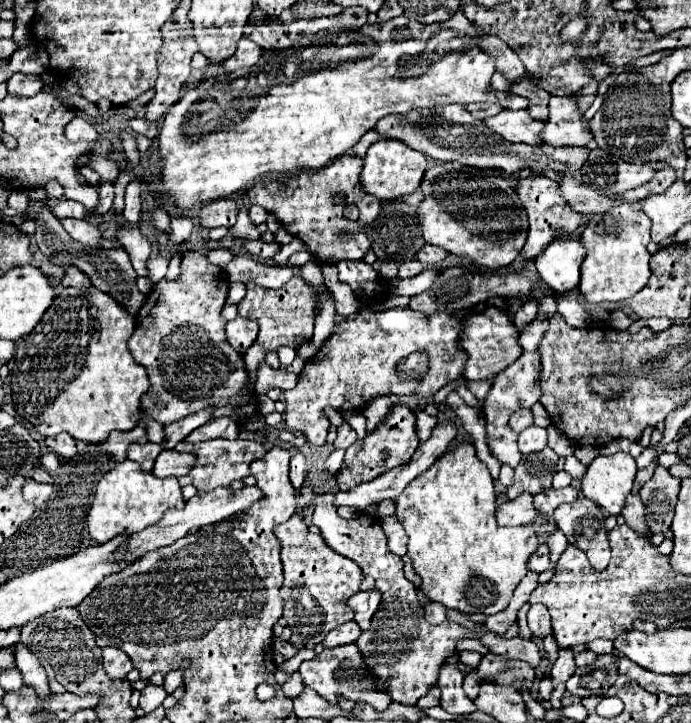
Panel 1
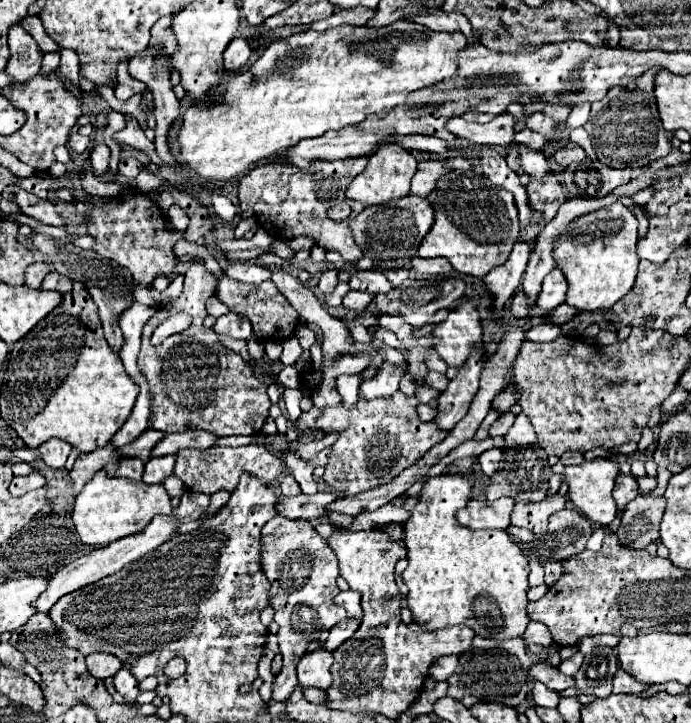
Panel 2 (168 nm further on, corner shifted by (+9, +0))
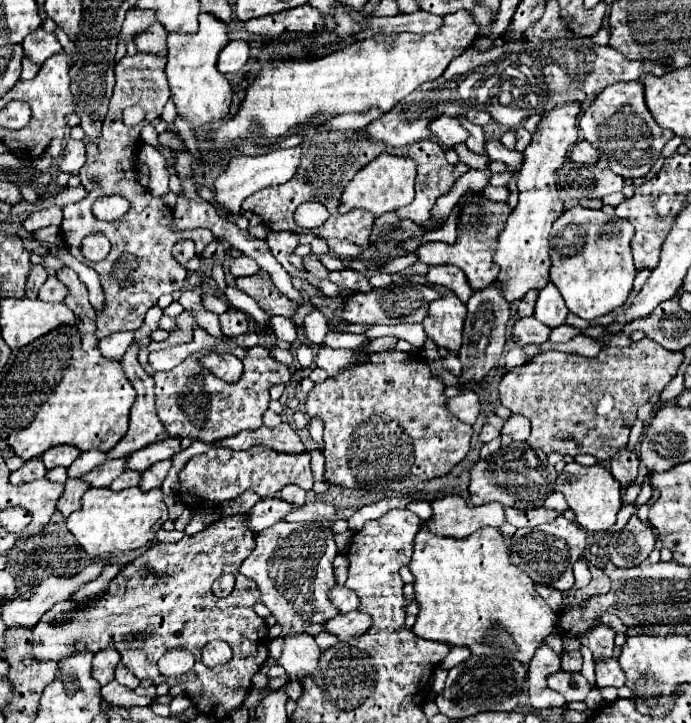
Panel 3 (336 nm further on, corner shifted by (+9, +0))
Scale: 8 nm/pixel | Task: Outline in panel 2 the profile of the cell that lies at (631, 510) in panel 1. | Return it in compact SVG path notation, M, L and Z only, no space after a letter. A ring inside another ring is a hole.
M619 473L617 481L615 481L615 491L613 491L613 499L615 499L617 507L619 507L621 511L625 511L627 503L633 501L637 495L639 495L639 489L637 489L635 477Z

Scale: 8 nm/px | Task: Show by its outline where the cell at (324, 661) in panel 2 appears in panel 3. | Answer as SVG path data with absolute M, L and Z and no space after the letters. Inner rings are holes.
M289 631L289 635L283 635L283 653L281 653L281 657L279 657L277 663L287 671L287 675L291 679L297 679L303 673L317 671L319 657L321 657L321 649L317 647L313 635L309 635L309 633L297 633L297 635L293 635L293 631Z

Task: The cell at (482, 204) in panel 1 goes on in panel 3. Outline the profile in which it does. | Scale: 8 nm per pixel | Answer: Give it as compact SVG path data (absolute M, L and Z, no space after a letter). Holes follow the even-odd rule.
M467 195L467 197L471 199L471 203L467 203L467 207L461 211L461 219L459 219L459 227L457 227L457 243L455 245L425 243L417 249L417 255L419 255L419 261L423 261L427 265L455 265L455 267L459 267L465 273L471 289L481 291L481 287L487 287L489 283L493 283L497 279L499 267L493 261L493 253L495 253L497 237L505 229L511 209L505 203L487 201L483 195Z

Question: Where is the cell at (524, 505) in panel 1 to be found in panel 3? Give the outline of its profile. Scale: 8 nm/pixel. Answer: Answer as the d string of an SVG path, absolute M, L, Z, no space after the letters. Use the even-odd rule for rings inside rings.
M459 495L433 499L431 509L433 509L431 519L421 521L421 527L441 537L467 539L481 527L501 527L505 523L501 503L473 507Z

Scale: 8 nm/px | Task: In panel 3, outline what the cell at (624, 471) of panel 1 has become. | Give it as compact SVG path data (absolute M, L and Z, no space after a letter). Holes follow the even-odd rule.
M575 461L567 463L557 477L555 491L567 499L569 509L577 517L577 525L581 525L583 529L607 531L611 525L615 525L617 511L621 509L621 483L617 483L617 479L613 479L613 475L603 465L597 463L591 467L583 467Z

